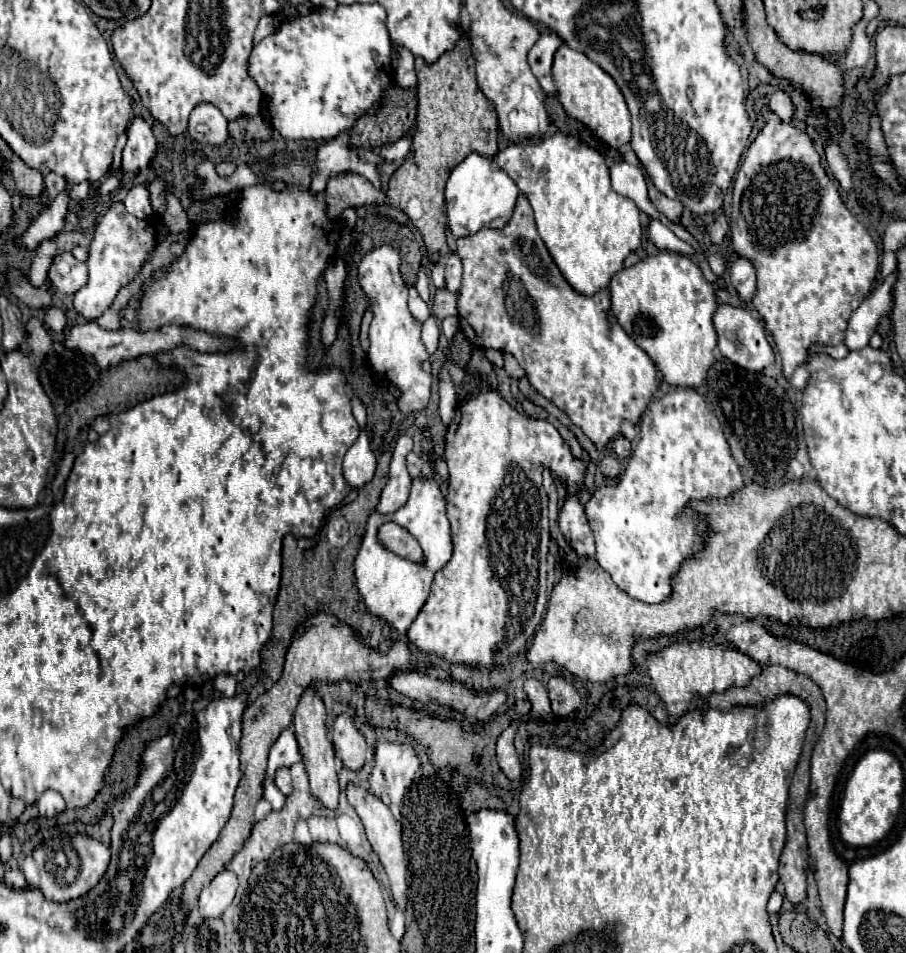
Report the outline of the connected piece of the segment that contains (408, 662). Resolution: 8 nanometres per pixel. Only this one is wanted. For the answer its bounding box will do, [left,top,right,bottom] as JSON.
[181,612,419,906]

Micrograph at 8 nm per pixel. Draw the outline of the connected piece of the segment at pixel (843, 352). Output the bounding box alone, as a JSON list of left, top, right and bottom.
[809,344,849,358]

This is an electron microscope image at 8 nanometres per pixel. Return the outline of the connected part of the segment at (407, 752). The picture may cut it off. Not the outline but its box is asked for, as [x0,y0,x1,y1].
[367,742,421,808]

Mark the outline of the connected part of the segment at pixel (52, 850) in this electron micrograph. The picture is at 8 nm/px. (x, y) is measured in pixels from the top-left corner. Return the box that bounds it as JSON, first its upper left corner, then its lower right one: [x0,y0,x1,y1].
[23,836,109,902]

